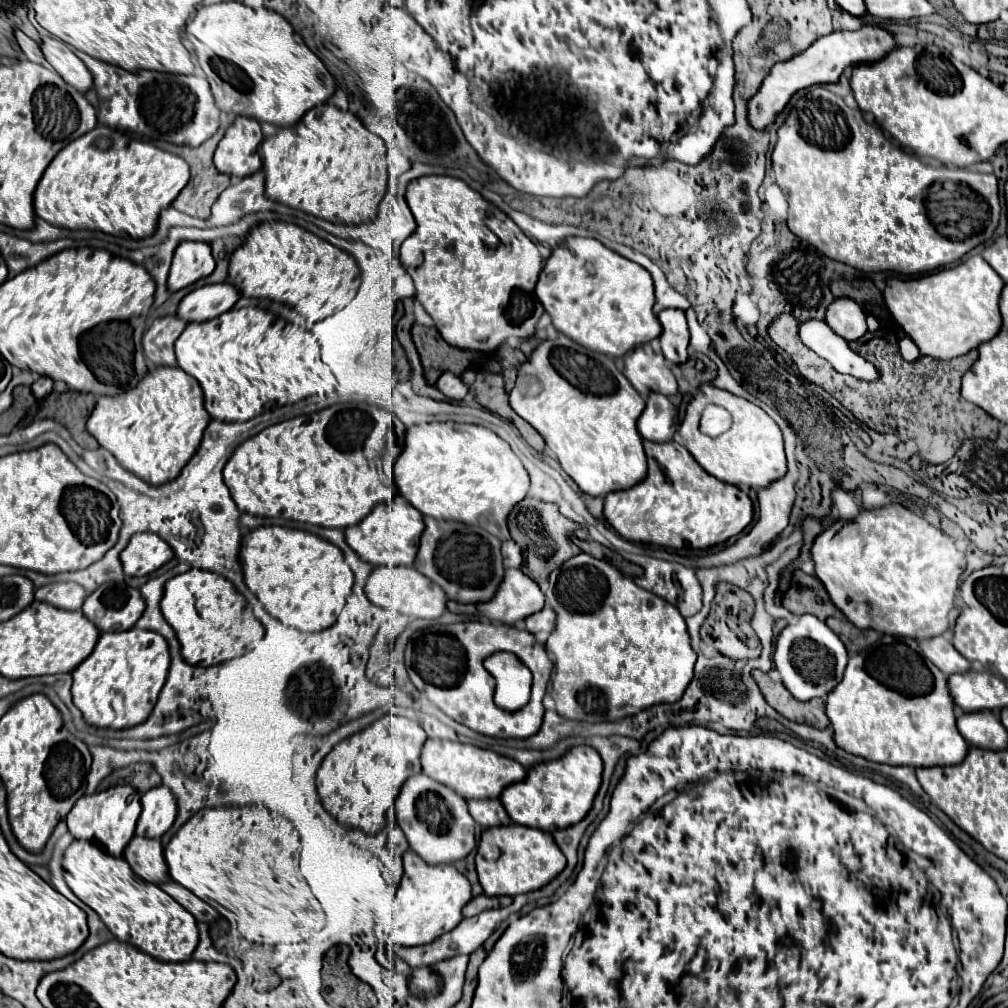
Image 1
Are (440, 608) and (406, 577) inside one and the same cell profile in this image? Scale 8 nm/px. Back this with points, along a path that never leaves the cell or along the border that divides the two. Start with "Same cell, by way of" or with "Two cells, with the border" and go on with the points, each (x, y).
Same cell, by way of (411, 593)

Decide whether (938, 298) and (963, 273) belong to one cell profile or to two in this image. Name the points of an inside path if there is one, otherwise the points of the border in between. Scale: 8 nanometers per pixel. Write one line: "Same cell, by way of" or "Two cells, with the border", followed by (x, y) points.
Same cell, by way of (950, 284)

